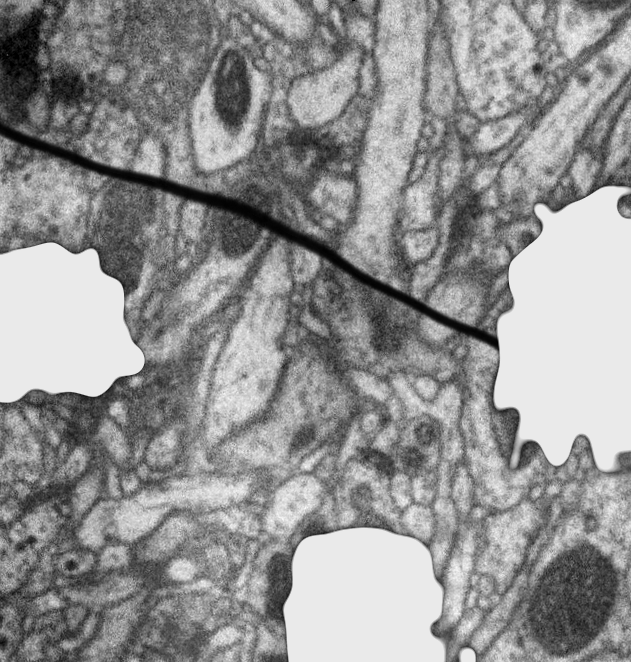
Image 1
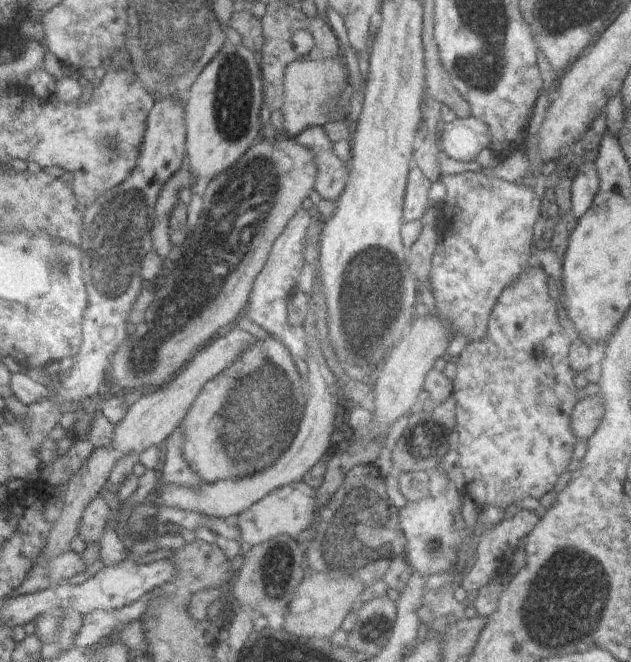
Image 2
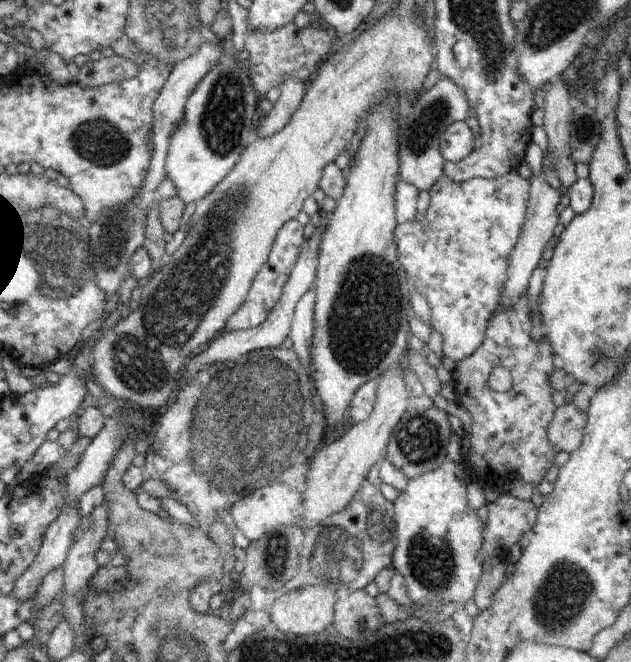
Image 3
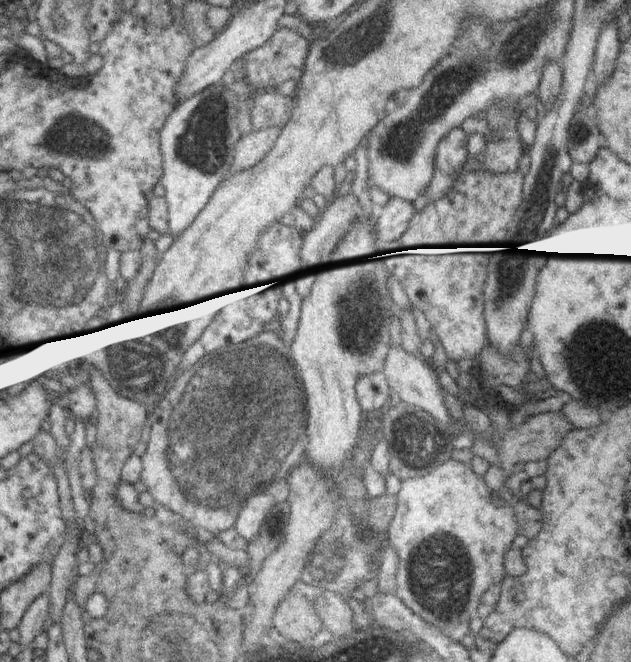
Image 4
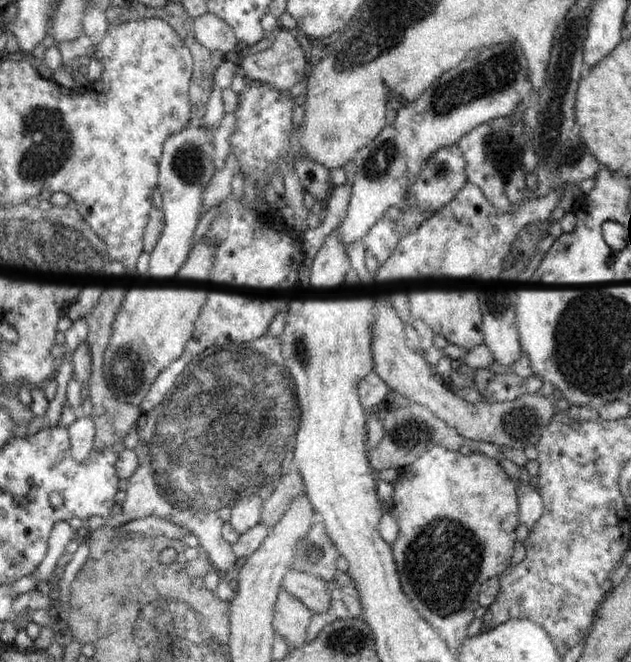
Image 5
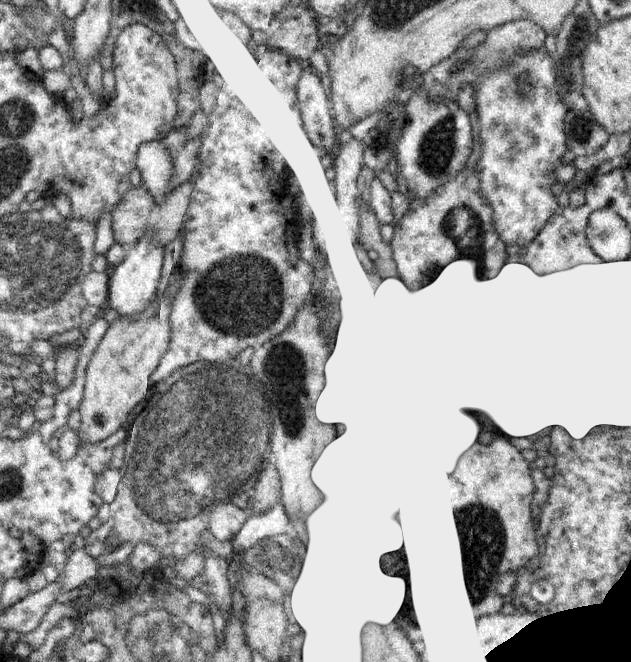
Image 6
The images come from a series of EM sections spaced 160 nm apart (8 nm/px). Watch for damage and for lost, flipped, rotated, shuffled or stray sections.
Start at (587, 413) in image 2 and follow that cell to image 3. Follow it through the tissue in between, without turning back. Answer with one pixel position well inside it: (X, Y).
(567, 431)

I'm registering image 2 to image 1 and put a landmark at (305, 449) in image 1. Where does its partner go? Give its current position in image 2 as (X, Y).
(301, 457)

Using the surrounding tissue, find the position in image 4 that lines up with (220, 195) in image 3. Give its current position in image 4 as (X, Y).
(219, 200)

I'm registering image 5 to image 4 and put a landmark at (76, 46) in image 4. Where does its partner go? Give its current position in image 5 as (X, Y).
(77, 55)

